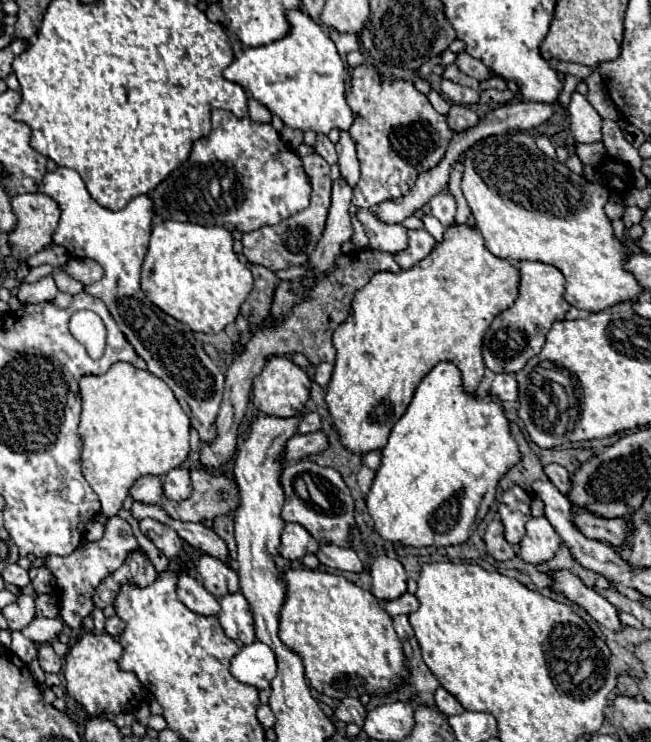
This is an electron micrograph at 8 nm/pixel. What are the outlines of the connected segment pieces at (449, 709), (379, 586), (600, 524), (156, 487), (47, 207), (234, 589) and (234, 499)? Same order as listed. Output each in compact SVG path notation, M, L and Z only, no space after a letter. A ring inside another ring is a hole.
M439 687L439 689L435 691L435 705L437 705L437 709L439 709L445 717L457 715L457 713L463 713L463 711L465 711L465 709L461 707L461 703L459 703L449 691L445 691L443 687Z
M385 555L375 557L369 567L371 573L371 593L381 601L399 599L407 591L407 573L403 565Z
M573 507L573 517L575 517L575 525L577 529L591 539L609 543L613 547L623 547L629 549L627 543L627 521L625 519L603 519L603 517L595 517L591 513L585 513L577 507Z
M141 477L135 481L135 485L129 489L129 495L145 505L159 505L163 501L163 489L161 489L161 479L159 477Z
M23 193L11 197L17 225L9 233L13 257L25 263L37 251L47 247L61 219L61 207L45 193Z
M203 555L197 561L197 571L201 575L203 587L213 597L219 599L219 597L225 597L225 593L239 593L239 577L223 561L219 561L211 555Z
M207 469L191 471L193 493L185 501L163 501L163 511L177 521L205 521L219 515L231 515L239 507L235 481Z

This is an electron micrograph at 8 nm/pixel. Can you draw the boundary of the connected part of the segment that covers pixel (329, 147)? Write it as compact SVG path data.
M317 135L317 143L315 143L315 151L325 157L325 161L329 165L335 165L337 163L337 153L335 153L335 145L329 141L329 137L325 135Z

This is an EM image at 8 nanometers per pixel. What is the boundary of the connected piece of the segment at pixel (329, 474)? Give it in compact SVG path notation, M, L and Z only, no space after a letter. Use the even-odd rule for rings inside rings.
M301 459L297 463L287 463L281 471L281 487L285 491L285 505L283 505L281 517L287 523L303 525L317 539L317 543L335 543L339 547L349 547L349 529L355 523L353 499L351 499L351 493L349 493L345 481L341 479L341 475L335 469L321 467L309 459ZM295 477L307 477L309 499L301 499L295 493L295 489L293 489Z

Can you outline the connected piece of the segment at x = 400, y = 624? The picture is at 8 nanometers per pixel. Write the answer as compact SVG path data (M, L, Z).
M397 615L397 617L393 619L393 627L395 627L395 633L399 635L399 639L401 639L401 641L405 641L405 639L411 639L411 637L413 637L413 629L411 629L409 619L407 619L405 615Z

